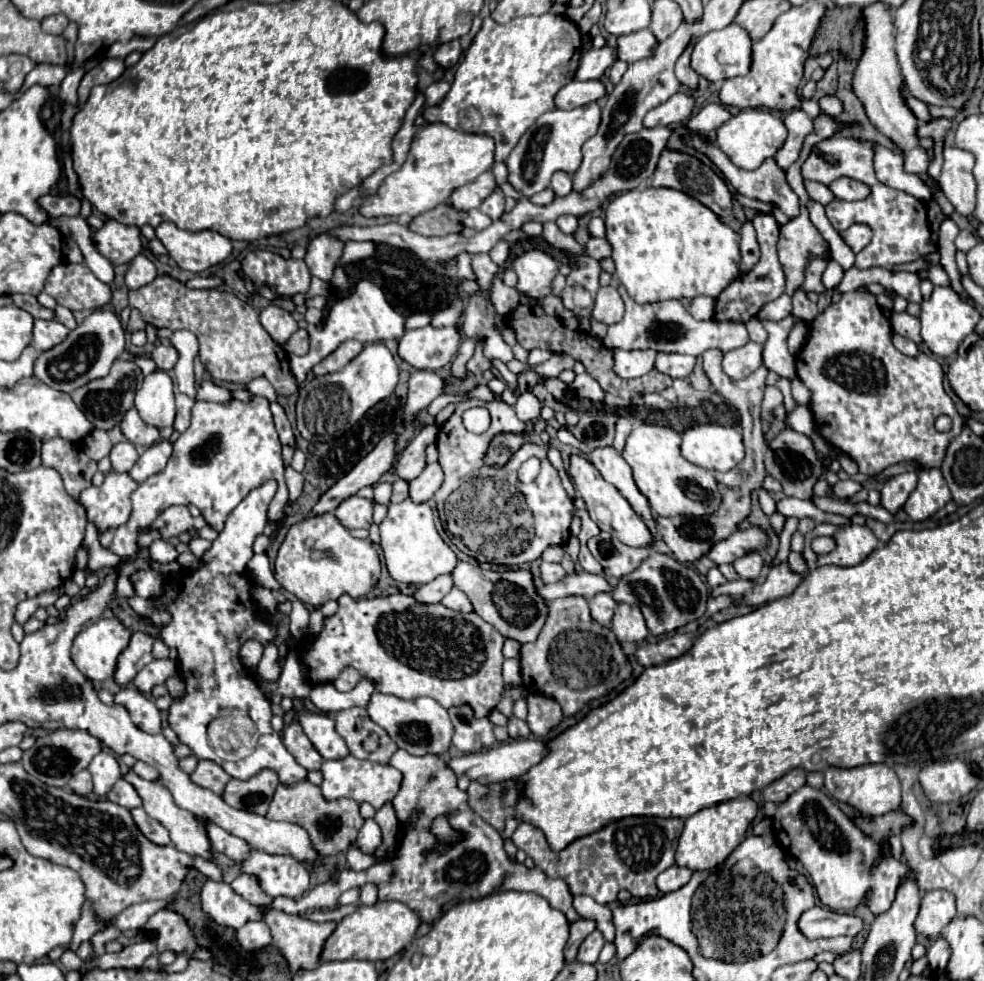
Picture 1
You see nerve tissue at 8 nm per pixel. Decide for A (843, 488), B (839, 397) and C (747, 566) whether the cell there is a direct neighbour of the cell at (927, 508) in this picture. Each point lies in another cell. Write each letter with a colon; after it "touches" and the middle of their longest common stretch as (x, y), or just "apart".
A: apart
B: touches (931, 467)
C: apart

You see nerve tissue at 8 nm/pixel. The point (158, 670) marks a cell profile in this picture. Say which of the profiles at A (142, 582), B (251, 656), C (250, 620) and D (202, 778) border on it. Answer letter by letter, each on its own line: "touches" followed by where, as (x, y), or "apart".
A: apart
B: apart
C: touches (178, 667)
D: apart

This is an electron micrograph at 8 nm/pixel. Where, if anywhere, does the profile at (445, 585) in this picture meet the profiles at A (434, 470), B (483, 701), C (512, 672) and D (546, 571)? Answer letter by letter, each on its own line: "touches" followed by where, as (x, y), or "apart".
A: apart
B: touches (419, 600)
C: apart
D: apart

